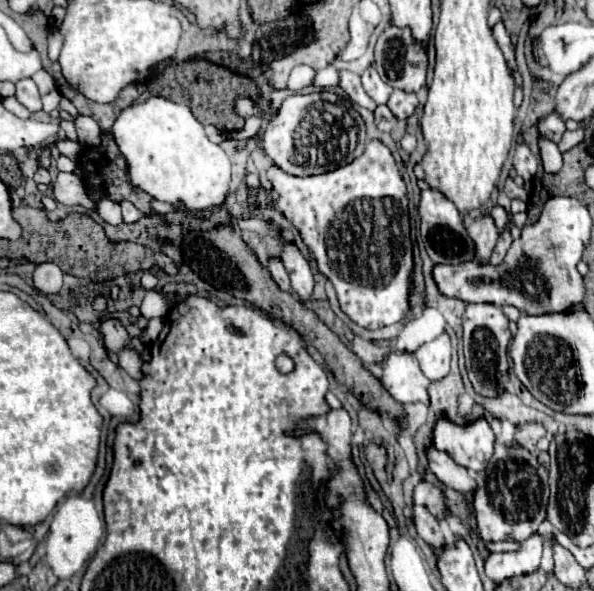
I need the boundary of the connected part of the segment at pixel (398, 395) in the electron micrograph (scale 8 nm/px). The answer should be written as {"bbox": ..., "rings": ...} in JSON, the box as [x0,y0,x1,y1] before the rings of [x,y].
{"bbox":[382,352,430,404],"rings":[[[410,352],[390,354],[382,364],[382,386],[402,404],[424,402],[428,404],[430,380],[422,374],[418,360]]]}

